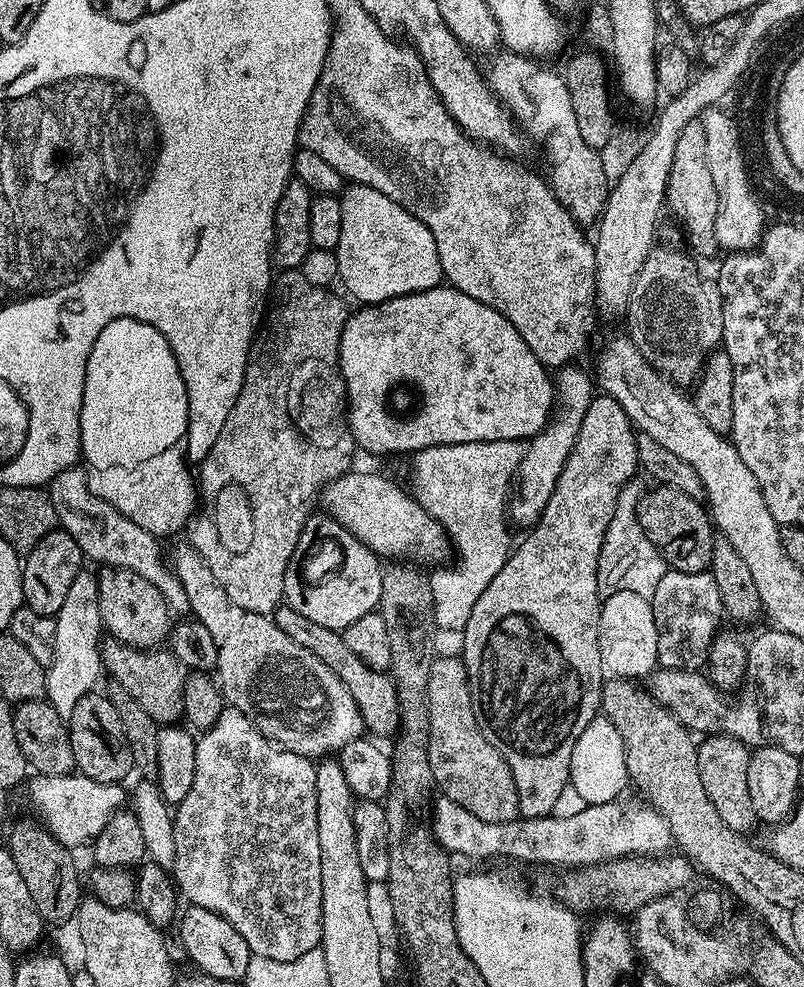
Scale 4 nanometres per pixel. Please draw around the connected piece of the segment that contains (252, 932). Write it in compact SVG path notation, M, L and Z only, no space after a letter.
M225 706L218 722L210 726L196 741L196 753L194 754L194 782L186 793L186 798L175 805L172 817L174 832L174 862L170 869L172 878L176 882L179 895L188 899L189 905L214 910L246 942L246 946L253 956L278 959L280 962L290 962L300 959L314 948L320 947L322 938L322 857L318 850L318 798L314 794L314 774L316 764L309 757L299 756L290 750L280 747L273 740L267 740L252 724L242 710Z

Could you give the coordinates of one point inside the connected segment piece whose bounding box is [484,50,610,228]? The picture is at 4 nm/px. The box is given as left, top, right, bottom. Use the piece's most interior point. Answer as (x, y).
(538, 98)

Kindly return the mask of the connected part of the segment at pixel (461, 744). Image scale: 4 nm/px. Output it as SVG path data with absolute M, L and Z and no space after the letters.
M441 655L432 664L428 683L428 743L426 747L435 787L441 788L439 791L443 795L458 802L458 806L470 810L474 818L482 818L482 822L510 822L520 816L518 786L514 786L514 774L510 774L510 766L506 758L484 737L476 721L468 671L463 659L456 657L455 660L452 656Z

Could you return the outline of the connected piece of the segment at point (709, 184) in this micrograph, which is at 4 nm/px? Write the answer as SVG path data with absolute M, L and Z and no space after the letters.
M699 121L686 126L676 143L672 173L668 175L666 208L676 215L677 222L684 227L684 232L688 235L687 247L697 257L712 258L712 255L718 252L715 238L718 213L717 187L714 186L713 176L710 175L709 163L706 160L706 132Z

